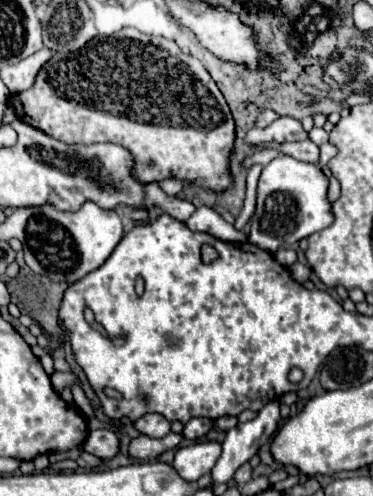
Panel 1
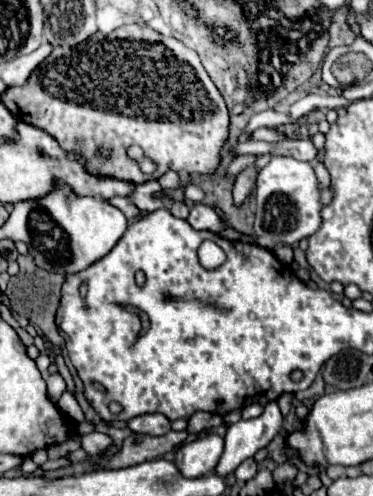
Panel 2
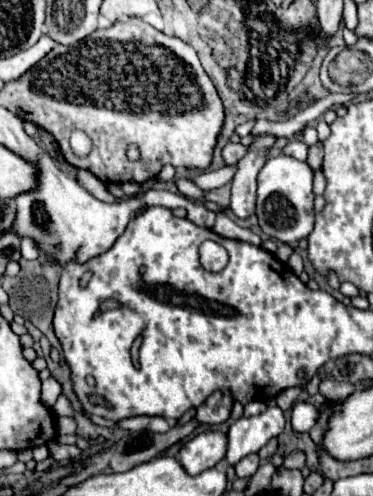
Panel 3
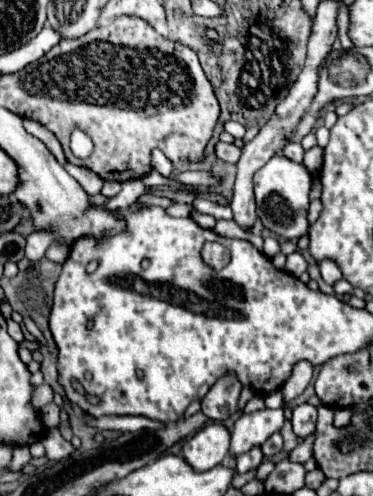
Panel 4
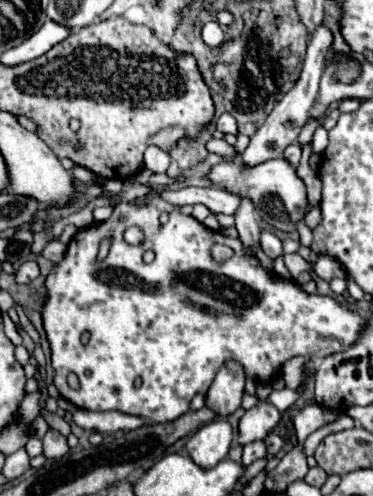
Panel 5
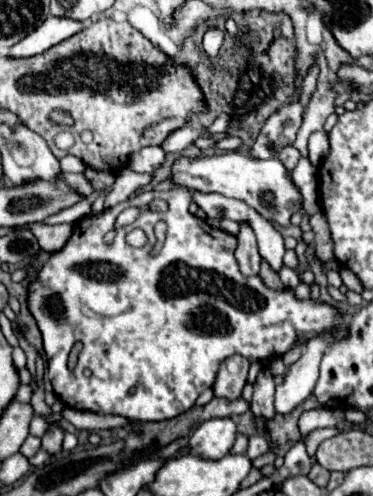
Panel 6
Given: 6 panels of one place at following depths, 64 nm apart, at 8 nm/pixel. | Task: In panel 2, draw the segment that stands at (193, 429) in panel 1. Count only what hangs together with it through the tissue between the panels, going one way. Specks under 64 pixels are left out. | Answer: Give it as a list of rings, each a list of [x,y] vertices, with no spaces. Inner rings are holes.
[[[194,412],[190,422],[188,422],[188,432],[202,432],[202,430],[210,430],[210,428],[216,428],[222,424],[222,414],[218,412]]]

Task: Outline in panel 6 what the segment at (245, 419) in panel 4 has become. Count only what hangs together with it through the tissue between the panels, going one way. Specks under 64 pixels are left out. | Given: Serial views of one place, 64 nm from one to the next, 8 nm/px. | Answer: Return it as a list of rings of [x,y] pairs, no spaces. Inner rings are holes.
[[[262,368],[256,382],[254,382],[254,396],[252,396],[252,406],[250,406],[252,414],[256,418],[264,418],[270,420],[276,412],[274,412],[274,378],[270,368]]]

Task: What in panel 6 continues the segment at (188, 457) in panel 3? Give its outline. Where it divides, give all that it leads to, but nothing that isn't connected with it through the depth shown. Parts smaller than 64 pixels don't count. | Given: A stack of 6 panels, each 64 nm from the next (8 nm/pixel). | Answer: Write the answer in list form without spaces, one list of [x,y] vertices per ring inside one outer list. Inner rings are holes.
[[[212,418],[202,422],[190,436],[190,448],[210,460],[226,456],[236,440],[236,424],[232,418]]]

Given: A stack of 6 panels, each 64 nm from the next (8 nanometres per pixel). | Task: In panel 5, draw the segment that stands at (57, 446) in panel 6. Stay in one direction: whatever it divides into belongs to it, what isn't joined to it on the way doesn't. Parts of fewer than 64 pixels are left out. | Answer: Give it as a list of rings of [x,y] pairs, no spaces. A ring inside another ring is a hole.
[[[48,430],[46,436],[42,438],[44,444],[44,456],[46,458],[60,458],[68,452],[66,436],[62,436],[58,430]]]

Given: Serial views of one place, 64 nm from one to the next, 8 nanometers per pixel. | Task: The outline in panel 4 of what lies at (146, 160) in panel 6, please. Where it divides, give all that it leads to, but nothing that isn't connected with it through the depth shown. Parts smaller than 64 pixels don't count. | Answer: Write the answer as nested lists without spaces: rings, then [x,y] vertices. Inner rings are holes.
[[[154,148],[152,150],[152,154],[150,154],[150,162],[152,162],[152,168],[156,170],[156,172],[160,172],[162,176],[170,176],[170,172],[172,172],[172,162],[158,150],[158,148]]]

